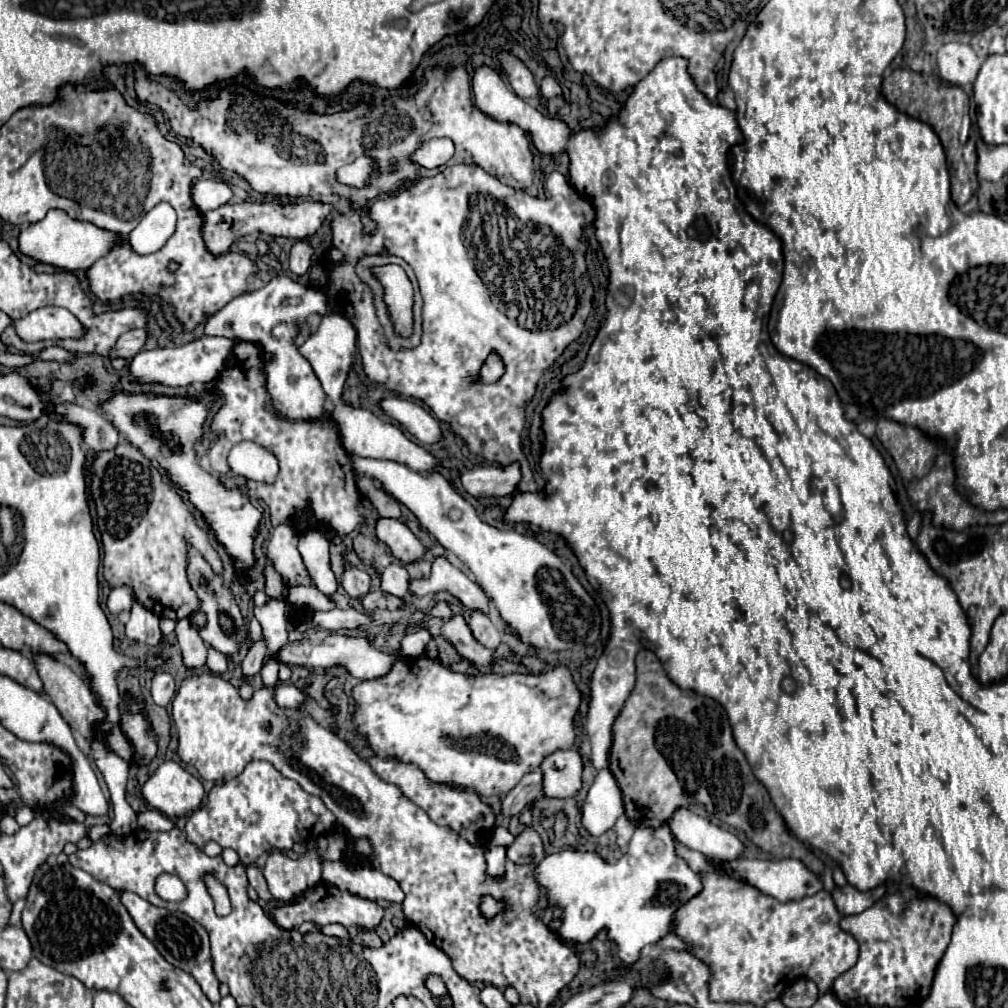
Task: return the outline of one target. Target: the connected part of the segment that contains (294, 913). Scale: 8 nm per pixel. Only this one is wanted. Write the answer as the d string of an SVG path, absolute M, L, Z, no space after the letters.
M320 883L312 889L308 889L298 901L294 901L290 905L284 905L282 909L274 909L272 915L276 919L276 925L280 925L282 929L296 929L300 923L312 921L312 923L318 923L318 925L328 925L328 923L340 923L344 927L356 925L364 931L374 931L382 921L384 909L376 901L362 899L358 895L352 895L352 893L342 893L334 885Z

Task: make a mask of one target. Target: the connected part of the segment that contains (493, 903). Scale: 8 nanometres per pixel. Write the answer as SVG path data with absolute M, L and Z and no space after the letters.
M484 895L480 899L480 911L482 911L482 917L486 919L494 919L494 915L506 911L506 907L510 907L506 901L498 901L492 895Z

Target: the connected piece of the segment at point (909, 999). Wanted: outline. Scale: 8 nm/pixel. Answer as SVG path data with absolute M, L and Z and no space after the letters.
M904 889L882 897L870 909L840 919L840 927L860 945L858 963L842 973L832 991L844 1007L920 1007L930 993L934 969L950 943L954 913L948 905L920 897L914 889Z

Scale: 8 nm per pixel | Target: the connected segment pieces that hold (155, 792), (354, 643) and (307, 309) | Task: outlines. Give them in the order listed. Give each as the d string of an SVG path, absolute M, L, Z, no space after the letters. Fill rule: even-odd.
M164 761L142 787L142 795L150 807L174 819L194 813L206 793L202 783L176 761Z
M328 635L324 639L302 639L296 643L286 643L278 651L278 661L286 665L302 665L302 667L332 667L344 665L358 679L376 679L390 671L392 663L398 659L396 653L382 653L370 645L368 639L362 637L346 637L346 635Z
M274 277L266 287L240 295L232 299L224 309L220 309L216 315L212 315L206 325L206 335L218 335L228 339L242 339L252 341L260 345L266 353L270 353L270 363L266 365L266 387L274 401L274 407L286 415L288 419L318 419L322 417L324 409L324 391L322 385L312 371L310 363L304 359L304 355L298 351L298 345L294 343L294 337L300 331L300 325L310 315L330 315L334 313L328 303L328 295L322 289L296 283L288 277ZM284 297L302 297L302 303L296 307L282 307L280 301Z

